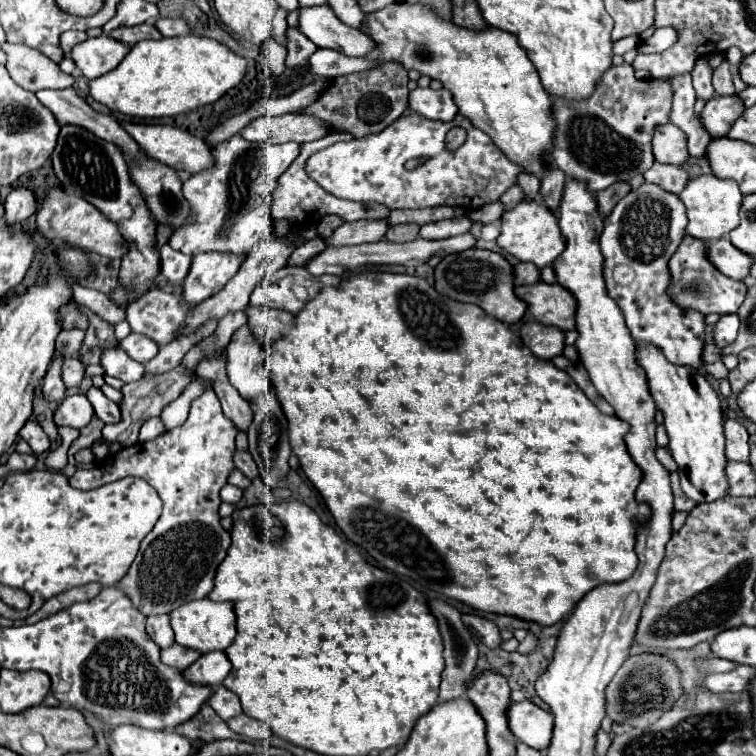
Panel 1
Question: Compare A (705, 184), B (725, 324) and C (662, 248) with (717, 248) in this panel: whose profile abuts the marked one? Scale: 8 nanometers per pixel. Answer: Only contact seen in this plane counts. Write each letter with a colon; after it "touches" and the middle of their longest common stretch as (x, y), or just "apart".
A: touches (717, 238)
B: apart
C: apart

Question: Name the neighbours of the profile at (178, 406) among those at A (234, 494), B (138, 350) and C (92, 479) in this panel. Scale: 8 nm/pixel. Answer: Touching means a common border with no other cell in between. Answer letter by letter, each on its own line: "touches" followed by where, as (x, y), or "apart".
A: apart
B: apart
C: touches (188, 409)

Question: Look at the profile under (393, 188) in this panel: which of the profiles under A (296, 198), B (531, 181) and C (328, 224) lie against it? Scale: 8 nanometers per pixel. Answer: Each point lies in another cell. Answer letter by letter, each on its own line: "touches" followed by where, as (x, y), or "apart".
A: touches (329, 191)
B: touches (518, 177)
C: apart

